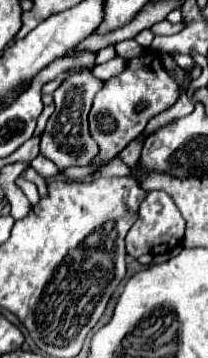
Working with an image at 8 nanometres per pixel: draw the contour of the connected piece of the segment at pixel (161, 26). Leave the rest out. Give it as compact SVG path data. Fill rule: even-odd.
M164 20L164 22L158 22L156 26L152 26L150 30L152 30L152 34L156 34L156 36L172 36L172 34L176 34L178 30L182 30L182 26L184 26L184 24L170 24L168 20Z

